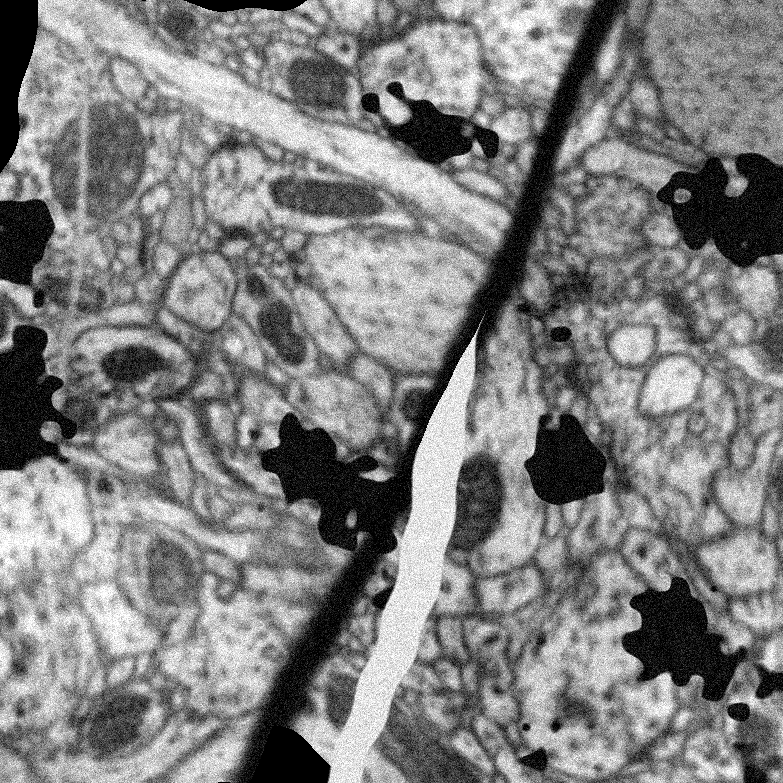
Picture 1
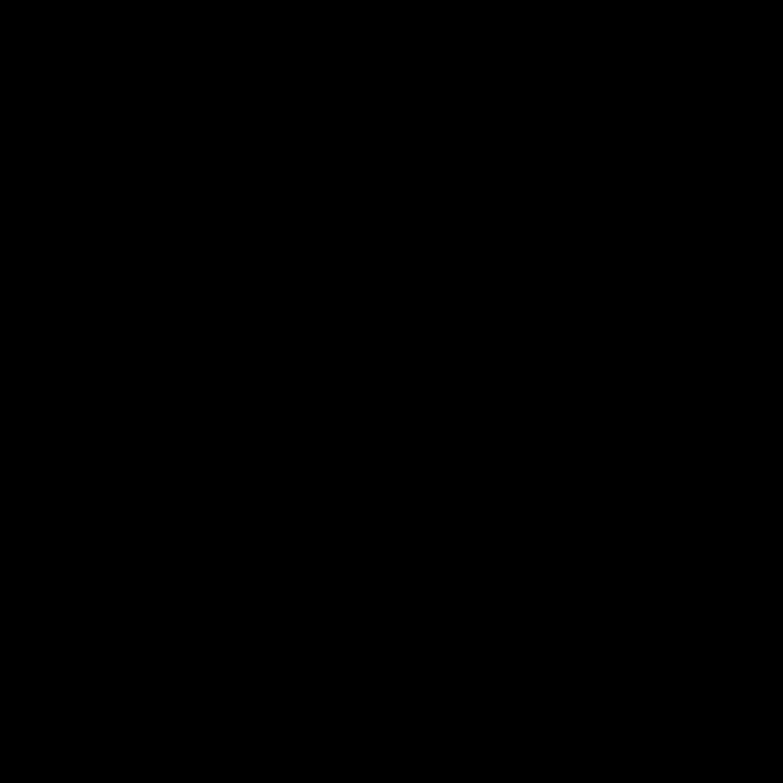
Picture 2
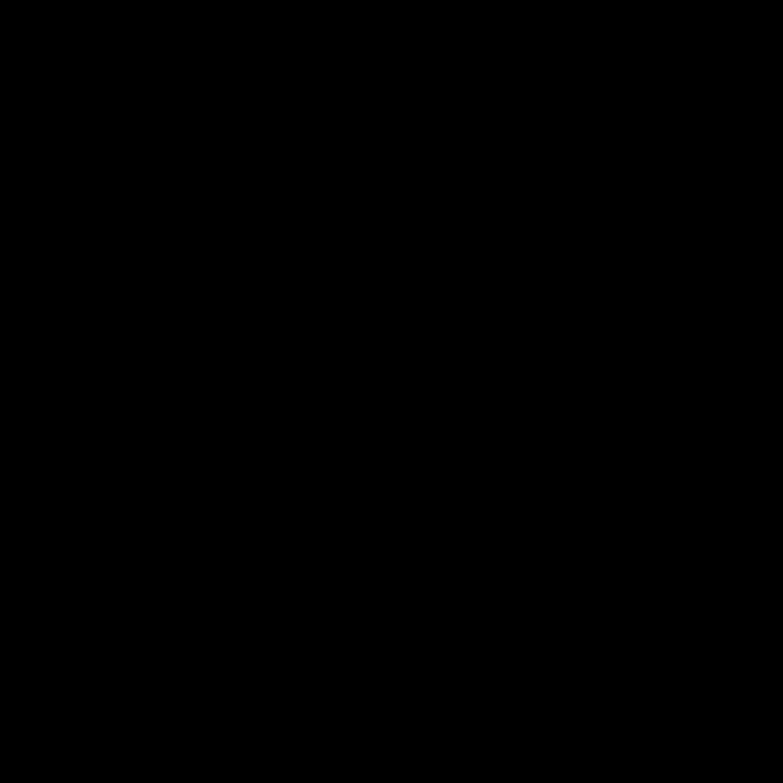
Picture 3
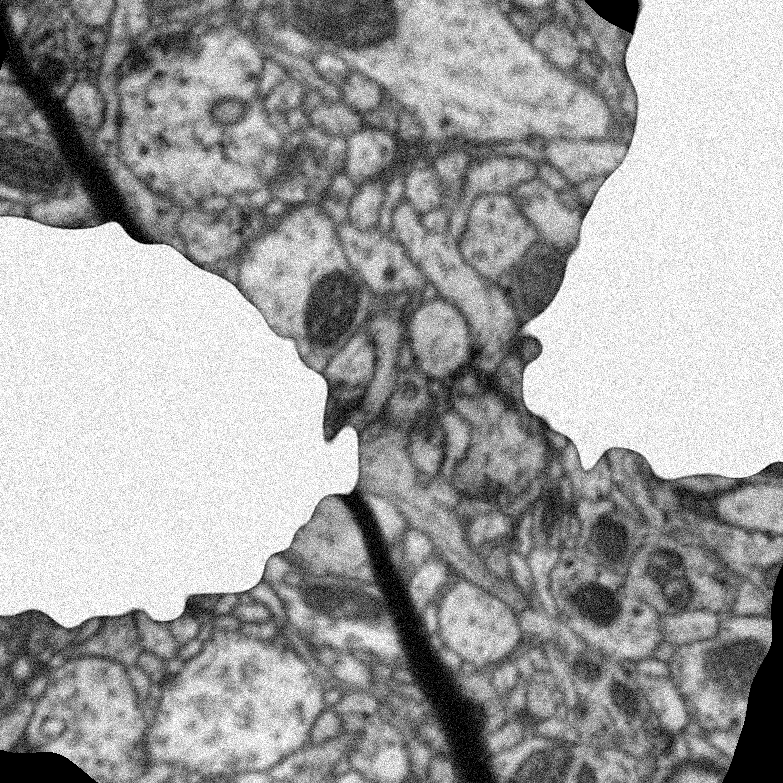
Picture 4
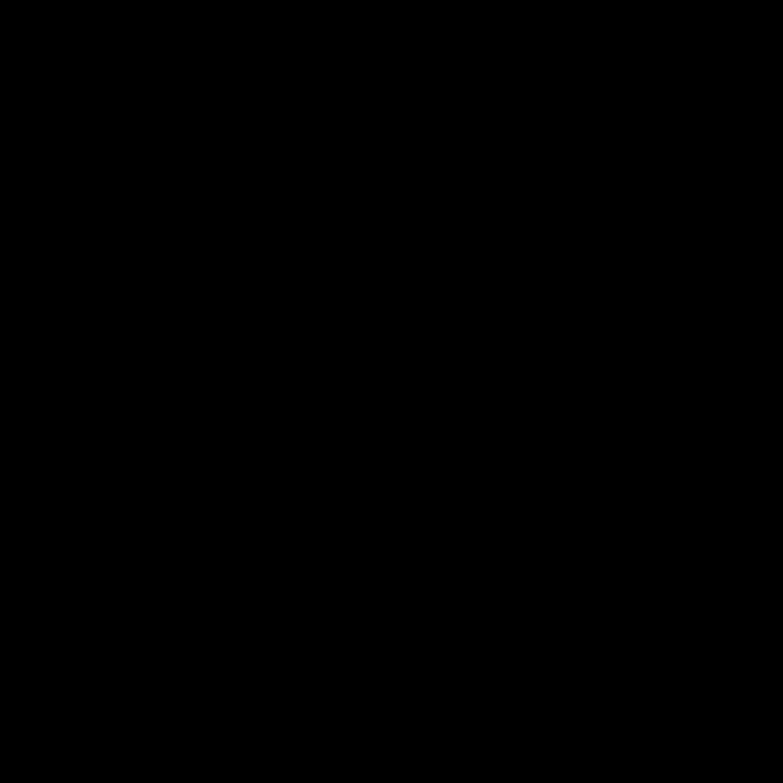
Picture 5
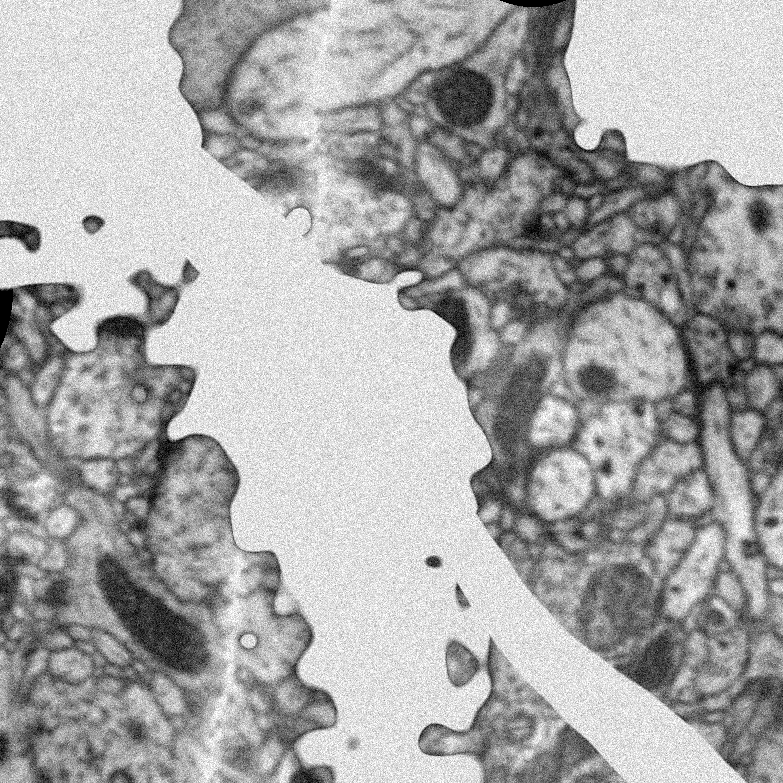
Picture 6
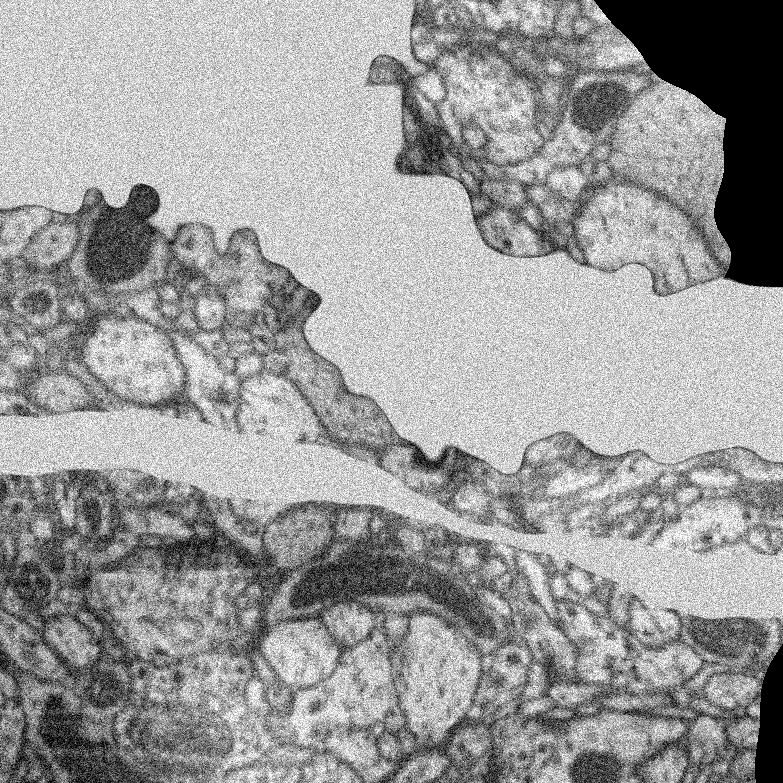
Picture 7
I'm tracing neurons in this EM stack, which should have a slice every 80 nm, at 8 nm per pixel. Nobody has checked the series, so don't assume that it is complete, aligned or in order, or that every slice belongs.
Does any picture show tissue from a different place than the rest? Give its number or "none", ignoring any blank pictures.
none

